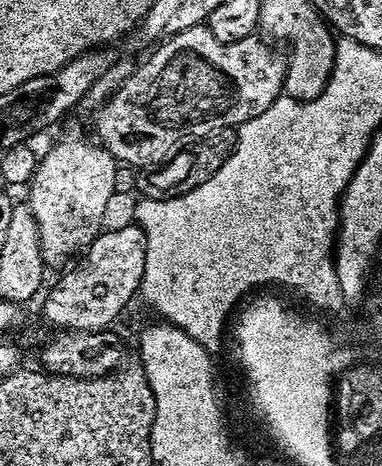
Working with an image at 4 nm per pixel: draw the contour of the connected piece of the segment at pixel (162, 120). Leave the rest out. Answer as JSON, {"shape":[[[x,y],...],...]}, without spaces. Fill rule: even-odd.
{"shape":[[[202,24],[164,39],[156,47],[158,50],[142,66],[138,65],[133,75],[96,111],[96,141],[107,152],[111,152],[118,163],[125,165],[126,162],[129,166],[137,166],[136,168],[156,168],[169,161],[182,144],[190,140],[208,139],[219,128],[236,128],[259,116],[259,112],[267,112],[267,108],[271,108],[271,104],[282,97],[287,58],[282,51],[280,54],[279,51],[272,50],[268,46],[270,43],[260,37],[220,42],[215,40],[208,25]]]}

